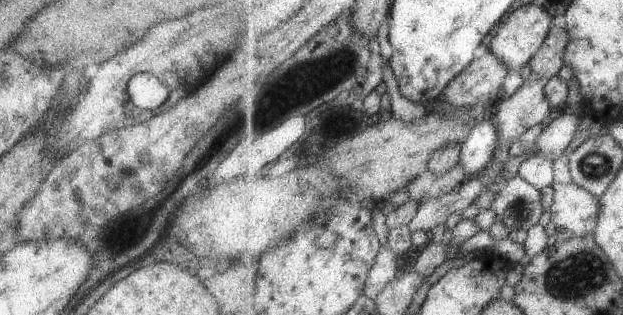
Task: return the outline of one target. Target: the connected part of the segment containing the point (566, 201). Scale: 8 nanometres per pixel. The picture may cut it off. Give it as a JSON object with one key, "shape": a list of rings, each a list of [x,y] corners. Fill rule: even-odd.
{"shape":[[[562,154],[555,162],[555,179],[552,187],[554,197],[550,208],[550,220],[556,228],[554,233],[556,240],[567,241],[594,234],[599,219],[599,198],[573,181],[569,167],[569,156],[566,154]]]}

